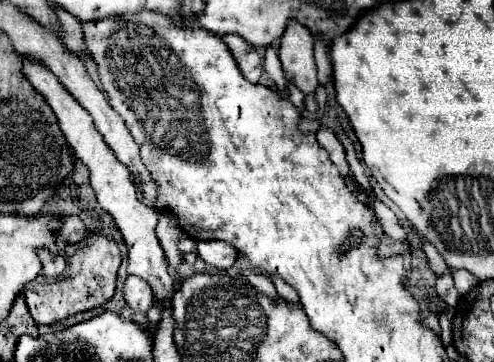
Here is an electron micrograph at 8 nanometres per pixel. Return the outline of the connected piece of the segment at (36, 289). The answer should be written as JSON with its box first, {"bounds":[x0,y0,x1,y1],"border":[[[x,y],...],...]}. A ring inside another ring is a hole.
{"bounds":[24,235,120,324],"border":[[[94,235],[76,247],[58,282],[42,282],[42,278],[36,278],[24,288],[24,298],[36,324],[54,324],[72,314],[104,306],[112,298],[116,288],[116,270],[120,268],[120,250],[116,242],[106,240],[102,235]],[[74,274],[78,276],[74,278]]]}

